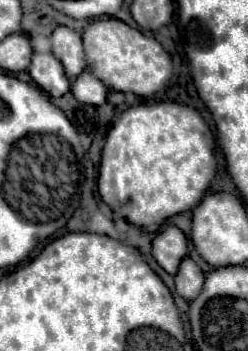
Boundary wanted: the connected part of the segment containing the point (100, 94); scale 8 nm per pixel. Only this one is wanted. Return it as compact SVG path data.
M84 70L84 74L80 74L80 78L72 84L72 94L82 104L100 106L106 102L106 92L106 86L88 70Z

